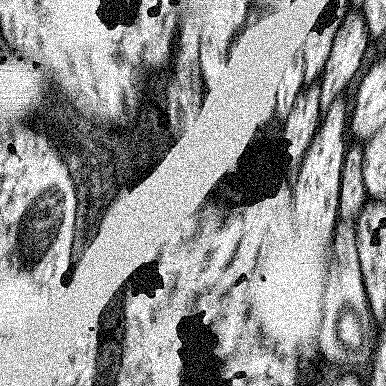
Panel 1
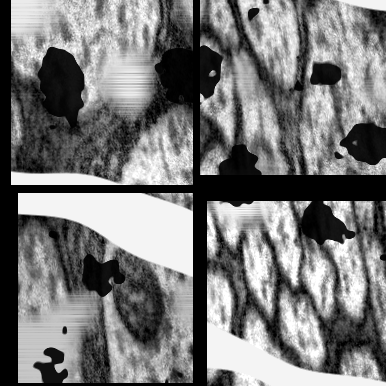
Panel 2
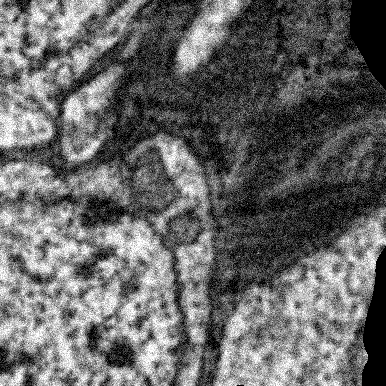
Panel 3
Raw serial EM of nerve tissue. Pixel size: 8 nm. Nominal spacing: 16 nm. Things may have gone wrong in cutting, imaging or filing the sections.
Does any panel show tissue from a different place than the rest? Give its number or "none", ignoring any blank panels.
3

